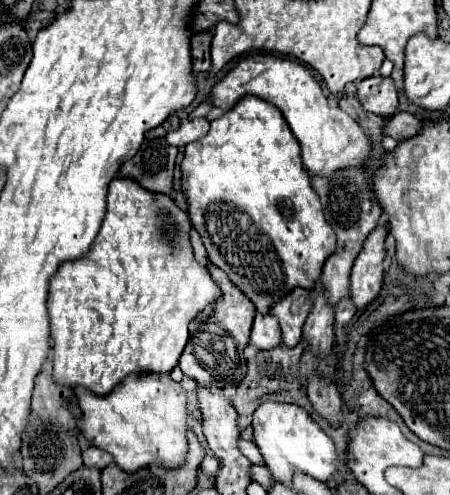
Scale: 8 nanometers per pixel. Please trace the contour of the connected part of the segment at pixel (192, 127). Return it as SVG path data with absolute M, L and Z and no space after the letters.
M206 118L186 120L186 122L180 124L178 130L166 134L166 142L168 142L170 146L184 148L186 144L190 144L190 142L194 142L194 140L200 140L200 138L208 132L208 128L210 128L210 124L206 122Z

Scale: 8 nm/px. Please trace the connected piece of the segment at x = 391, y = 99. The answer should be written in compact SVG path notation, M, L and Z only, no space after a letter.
M376 74L358 82L356 88L358 88L358 100L366 112L374 112L384 118L390 118L396 114L398 90L392 78L384 78Z

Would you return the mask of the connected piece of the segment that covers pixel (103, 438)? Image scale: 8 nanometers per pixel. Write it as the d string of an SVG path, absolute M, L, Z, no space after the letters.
M168 374L156 376L128 376L124 384L116 386L112 396L92 396L86 388L78 388L76 396L84 412L80 430L84 438L112 454L114 462L124 472L136 472L140 468L160 464L166 470L174 470L184 464L188 454L188 424L186 424L186 394Z

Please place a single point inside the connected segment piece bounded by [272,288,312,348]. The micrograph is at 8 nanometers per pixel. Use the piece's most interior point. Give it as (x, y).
(291, 314)

